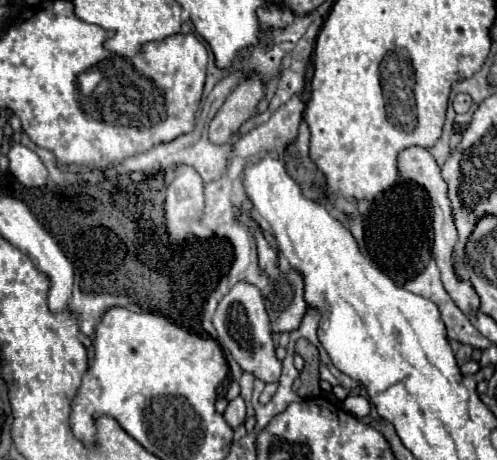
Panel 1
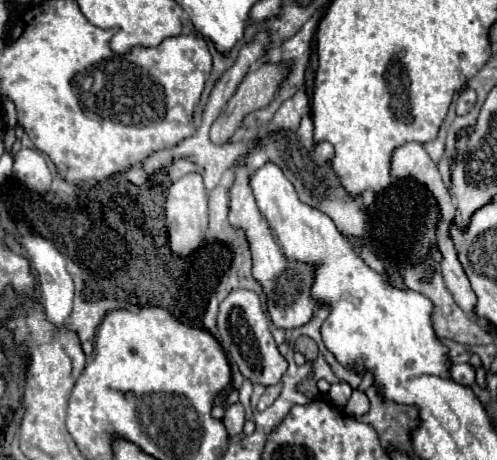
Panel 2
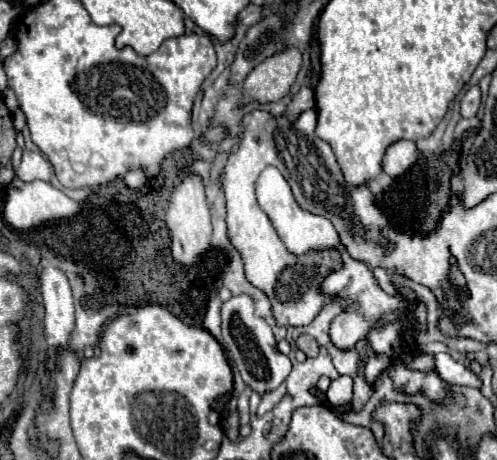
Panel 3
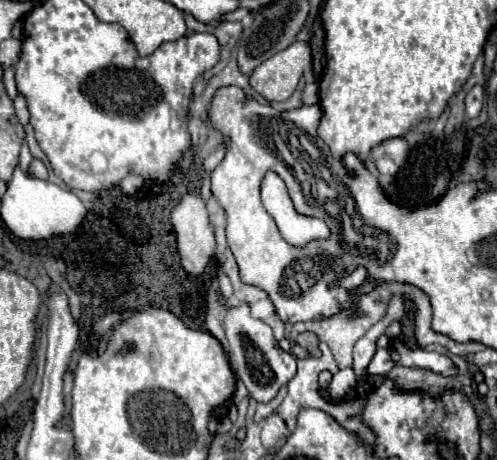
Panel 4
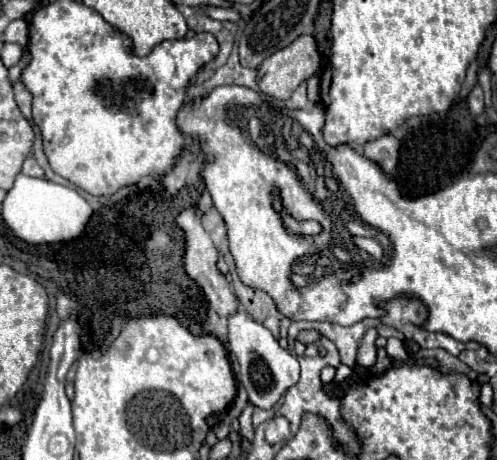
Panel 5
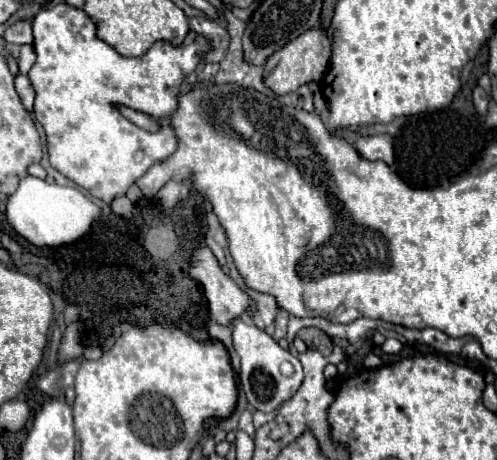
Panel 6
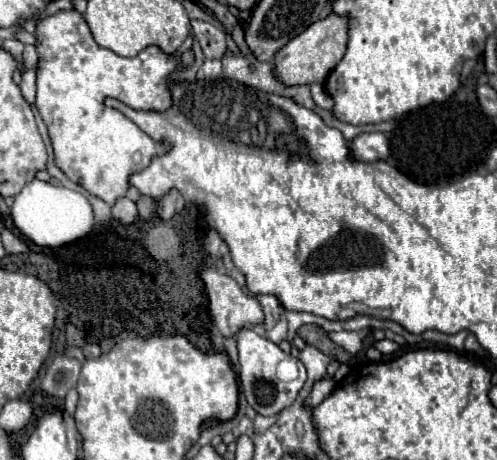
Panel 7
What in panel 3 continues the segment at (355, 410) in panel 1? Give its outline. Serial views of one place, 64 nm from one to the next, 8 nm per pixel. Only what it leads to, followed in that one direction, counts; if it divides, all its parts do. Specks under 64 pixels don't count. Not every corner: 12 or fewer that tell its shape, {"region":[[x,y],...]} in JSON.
{"region":[[364,364],[354,378],[352,410],[360,410],[372,396],[372,386],[364,380]]}

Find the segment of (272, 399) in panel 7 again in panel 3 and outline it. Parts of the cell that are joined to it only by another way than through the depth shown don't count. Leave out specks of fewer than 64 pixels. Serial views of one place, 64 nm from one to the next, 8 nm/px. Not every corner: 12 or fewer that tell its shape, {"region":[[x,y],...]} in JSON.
{"region":[[246,294],[222,304],[228,360],[260,396],[292,372]]}

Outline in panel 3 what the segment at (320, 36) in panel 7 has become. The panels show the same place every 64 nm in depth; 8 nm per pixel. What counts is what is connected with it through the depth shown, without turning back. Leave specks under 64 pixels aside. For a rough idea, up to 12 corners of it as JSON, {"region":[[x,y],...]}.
{"region":[[302,52],[266,58],[244,80],[244,100],[264,104],[290,92]]}

